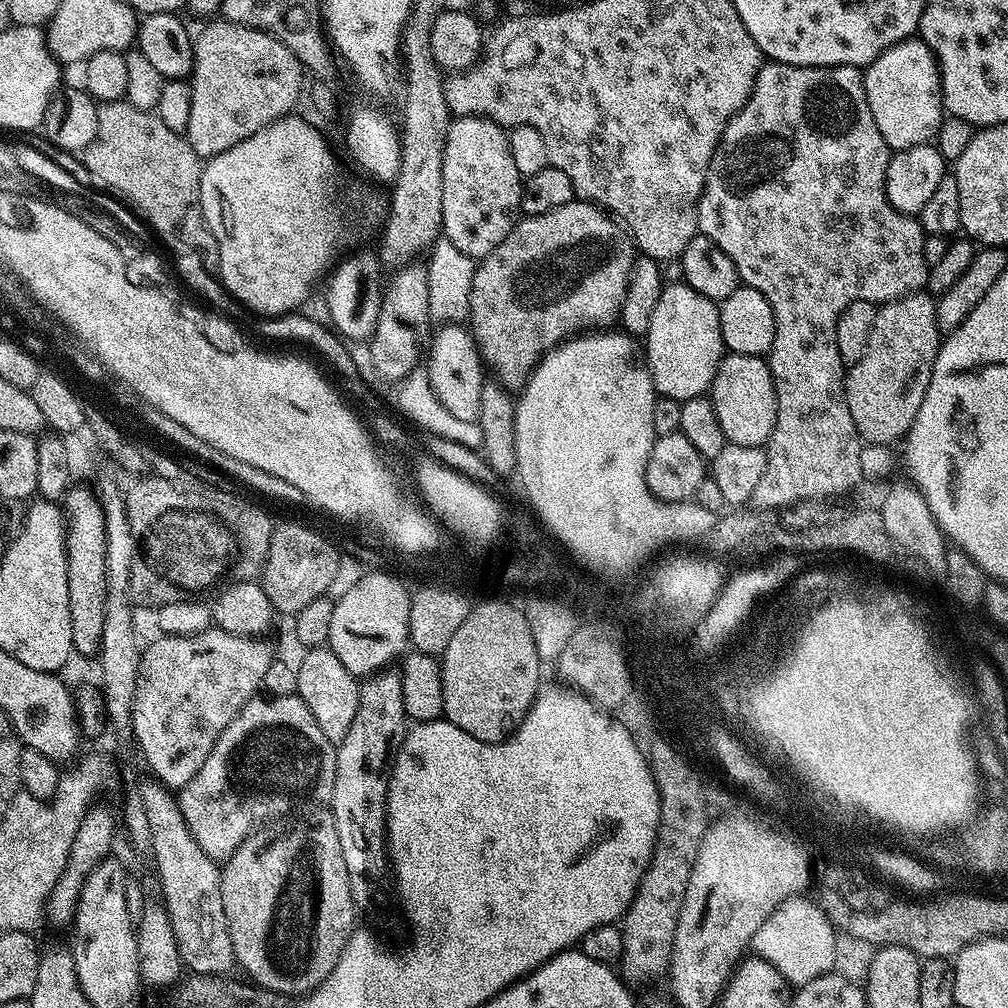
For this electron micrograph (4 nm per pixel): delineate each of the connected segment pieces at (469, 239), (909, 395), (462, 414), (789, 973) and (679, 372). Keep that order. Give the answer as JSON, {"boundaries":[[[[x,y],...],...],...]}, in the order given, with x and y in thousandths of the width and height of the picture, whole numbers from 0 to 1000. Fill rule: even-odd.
{"boundaries":[[[[453,115],[444,124],[444,132],[442,133],[442,149],[438,157],[438,227],[439,237],[450,240],[450,244],[454,244],[454,248],[458,248],[458,252],[469,256],[479,256],[485,254],[493,244],[499,240],[508,230],[508,223],[513,221],[514,213],[517,209],[516,197],[520,188],[518,186],[518,176],[514,173],[514,165],[510,165],[510,157],[506,157],[506,145],[504,144],[504,131],[497,127],[496,124],[484,118],[483,115]]],[[[920,289],[902,290],[900,294],[892,294],[890,298],[883,298],[879,302],[872,303],[867,315],[867,327],[863,327],[863,343],[859,343],[859,348],[855,350],[855,355],[847,359],[837,370],[837,394],[839,403],[843,403],[843,415],[847,415],[847,423],[851,427],[854,438],[865,442],[883,442],[889,437],[892,438],[900,432],[900,429],[915,403],[915,395],[919,395],[919,387],[923,383],[923,371],[927,367],[927,359],[931,355],[931,347],[935,330],[929,318],[929,298]]],[[[440,319],[434,325],[437,326],[430,331],[429,342],[426,345],[424,342],[423,345],[423,368],[427,375],[427,383],[435,399],[438,399],[438,403],[442,403],[442,407],[446,407],[450,415],[458,419],[473,419],[478,383],[482,378],[482,362],[472,345],[472,336],[456,319]]],[[[787,891],[773,897],[756,915],[744,940],[753,951],[767,956],[782,971],[783,977],[793,978],[808,974],[813,968],[822,967],[828,958],[831,922],[820,904],[800,891]]],[[[664,281],[655,290],[653,304],[649,304],[641,340],[643,369],[654,392],[676,399],[699,392],[720,352],[711,299],[692,292],[684,282]]]]}

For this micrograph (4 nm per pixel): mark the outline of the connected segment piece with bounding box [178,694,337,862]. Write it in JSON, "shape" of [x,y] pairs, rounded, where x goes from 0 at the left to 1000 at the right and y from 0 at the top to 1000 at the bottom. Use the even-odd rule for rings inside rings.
{"shape":[[[251,690],[242,697],[228,720],[220,724],[204,756],[200,756],[200,764],[192,768],[184,782],[178,783],[178,800],[188,827],[209,853],[227,853],[244,830],[267,815],[277,814],[277,810],[293,798],[302,798],[305,794],[328,795],[333,771],[333,744],[334,739],[328,738],[323,728],[319,728],[315,716],[312,716],[312,708],[308,708],[298,690]]]}

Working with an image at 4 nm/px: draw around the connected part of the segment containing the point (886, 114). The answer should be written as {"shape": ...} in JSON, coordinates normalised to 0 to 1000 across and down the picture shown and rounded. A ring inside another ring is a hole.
{"shape":[[[912,38],[878,48],[867,63],[860,64],[857,88],[863,113],[867,113],[867,121],[871,121],[871,129],[885,149],[922,142],[938,114],[937,96],[933,94],[933,64],[921,43]]]}

